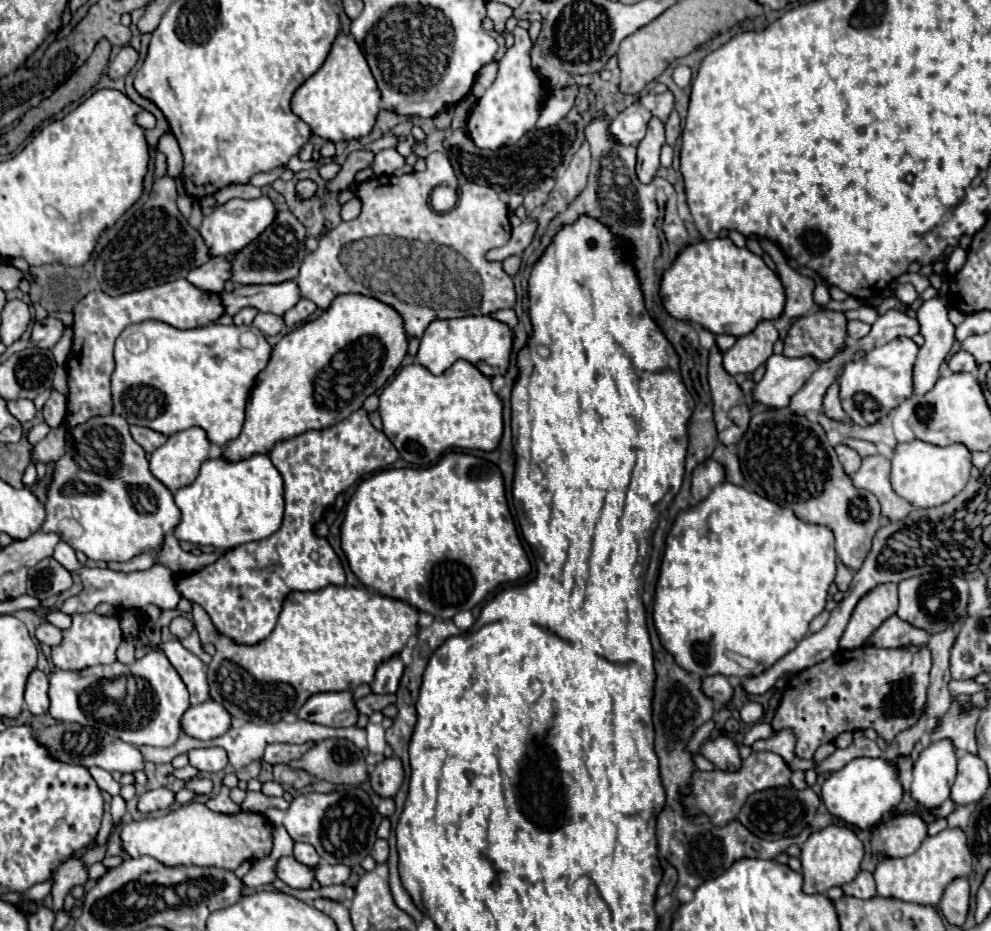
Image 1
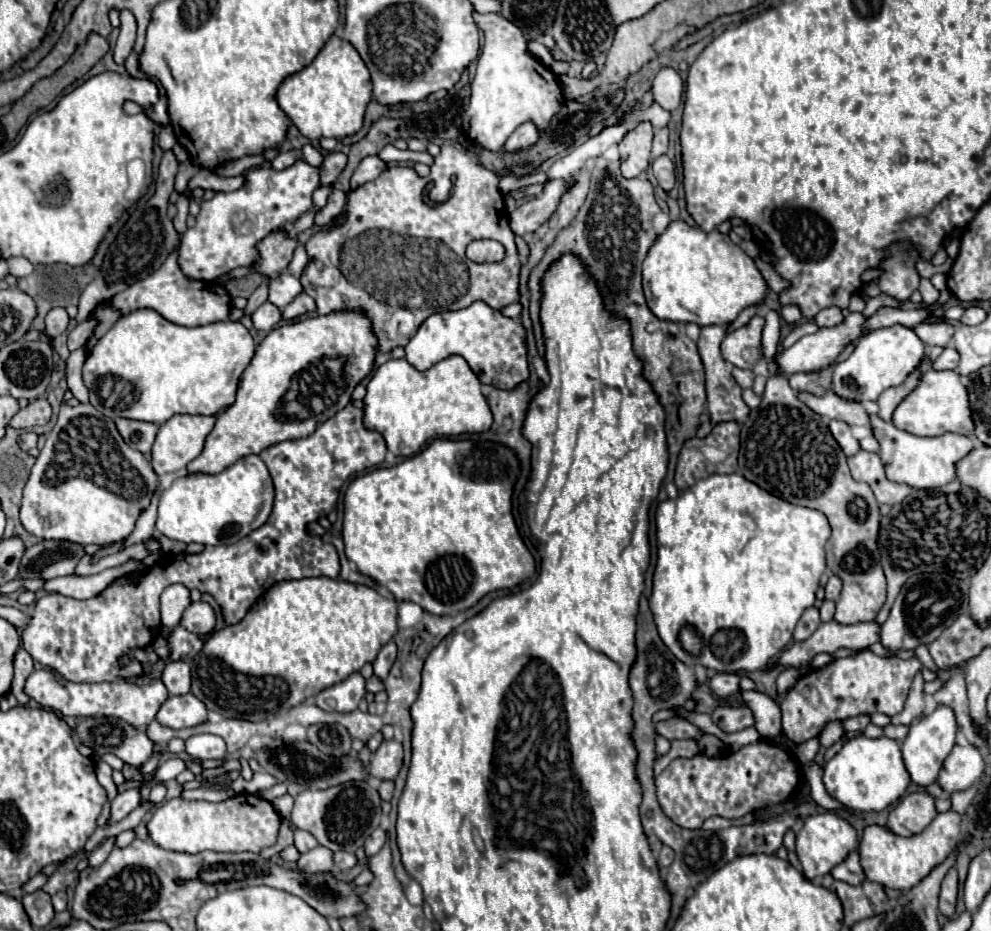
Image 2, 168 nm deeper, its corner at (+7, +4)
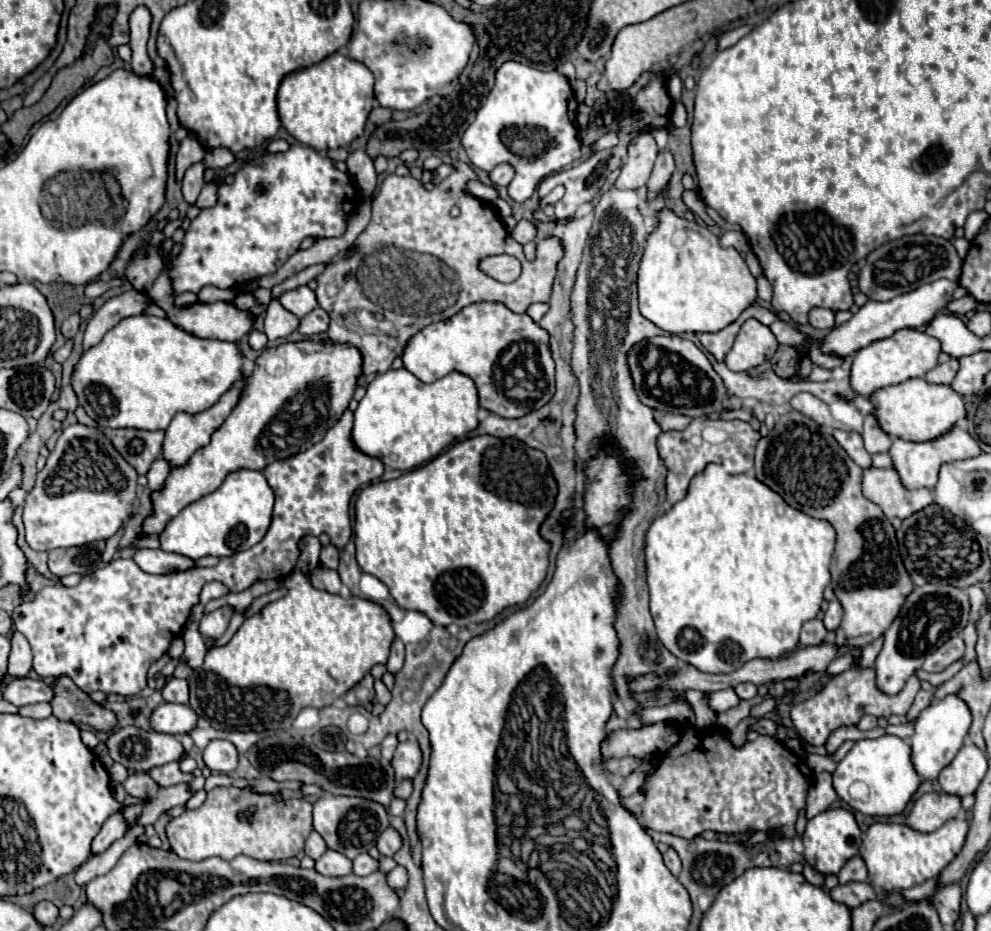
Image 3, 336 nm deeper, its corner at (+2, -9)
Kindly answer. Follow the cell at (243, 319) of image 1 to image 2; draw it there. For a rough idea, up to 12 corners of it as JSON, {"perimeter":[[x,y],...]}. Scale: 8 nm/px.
{"perimeter":[[267,280],[247,298],[243,316],[251,314],[267,300]]}

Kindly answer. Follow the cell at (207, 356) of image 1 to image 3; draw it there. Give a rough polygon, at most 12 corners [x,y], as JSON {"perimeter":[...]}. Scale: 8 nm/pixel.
{"perimeter":[[132,315],[84,351],[102,427],[166,429],[242,375],[236,343]]}

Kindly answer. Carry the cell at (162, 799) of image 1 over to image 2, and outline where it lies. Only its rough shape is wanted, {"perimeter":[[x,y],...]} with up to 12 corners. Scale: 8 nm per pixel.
{"perimeter":[[139,788],[117,794],[109,824],[123,820],[139,804]]}

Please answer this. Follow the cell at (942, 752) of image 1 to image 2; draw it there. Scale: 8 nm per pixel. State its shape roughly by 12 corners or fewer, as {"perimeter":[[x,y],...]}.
{"perimeter":[[937,706],[901,744],[913,784],[937,782],[955,746],[953,710]]}

